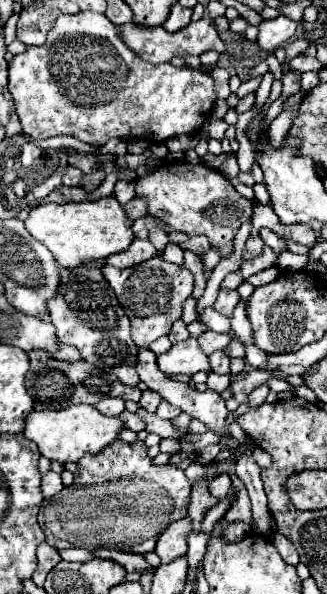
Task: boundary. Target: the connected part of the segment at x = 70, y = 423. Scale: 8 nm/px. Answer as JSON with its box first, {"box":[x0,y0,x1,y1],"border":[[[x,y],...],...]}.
{"box":[24,405,122,463],"border":[[[76,405],[60,411],[32,411],[26,417],[26,429],[24,437],[34,441],[40,449],[40,453],[50,459],[50,461],[60,461],[60,463],[78,463],[84,455],[96,455],[100,453],[106,445],[110,445],[116,437],[118,431],[122,429],[118,417],[104,417],[102,413],[96,413],[92,405]]]}

